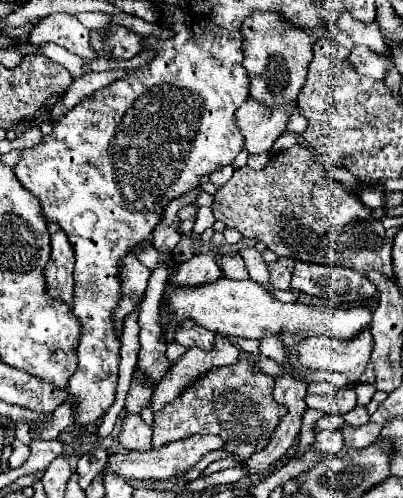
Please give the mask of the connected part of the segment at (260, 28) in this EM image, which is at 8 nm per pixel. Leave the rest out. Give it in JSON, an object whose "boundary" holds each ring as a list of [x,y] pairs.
{"boundary":[[[253,13],[243,21],[243,67],[249,75],[249,97],[267,105],[281,107],[297,99],[299,89],[305,83],[307,67],[313,59],[313,43],[309,35],[297,27],[291,27],[277,13]]]}

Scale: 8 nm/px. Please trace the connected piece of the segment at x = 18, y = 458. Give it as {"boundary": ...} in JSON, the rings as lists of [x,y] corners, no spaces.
{"boundary":[[[11,437],[10,444],[13,447],[12,455],[9,458],[9,470],[20,467],[30,455],[30,448],[16,437]]]}

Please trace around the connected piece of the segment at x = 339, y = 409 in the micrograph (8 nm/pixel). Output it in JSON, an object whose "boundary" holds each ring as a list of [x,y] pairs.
{"boundary":[[[351,389],[337,391],[337,395],[333,399],[335,399],[335,405],[337,405],[335,407],[335,415],[345,415],[345,413],[349,413],[357,405],[355,391],[351,391]]]}

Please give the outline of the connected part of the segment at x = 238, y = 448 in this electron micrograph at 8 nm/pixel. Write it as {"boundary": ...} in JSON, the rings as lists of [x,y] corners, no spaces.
{"boundary":[[[239,357],[239,361],[235,365],[231,365],[231,367],[211,371],[209,375],[195,381],[173,403],[165,405],[161,413],[155,415],[153,447],[163,447],[167,443],[187,439],[191,435],[219,435],[227,443],[227,447],[223,447],[223,449],[229,451],[233,457],[237,457],[235,461],[239,461],[239,463],[247,461],[253,453],[257,453],[257,451],[261,451],[261,449],[265,449],[269,445],[269,441],[273,437],[273,431],[277,429],[279,421],[287,413],[287,407],[273,399],[273,385],[275,385],[273,377],[255,373],[253,371],[253,361],[249,361],[247,357]]]}

